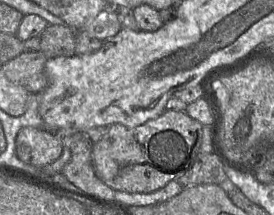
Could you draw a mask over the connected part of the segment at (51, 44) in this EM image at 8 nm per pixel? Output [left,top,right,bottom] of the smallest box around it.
[39,25,77,58]

